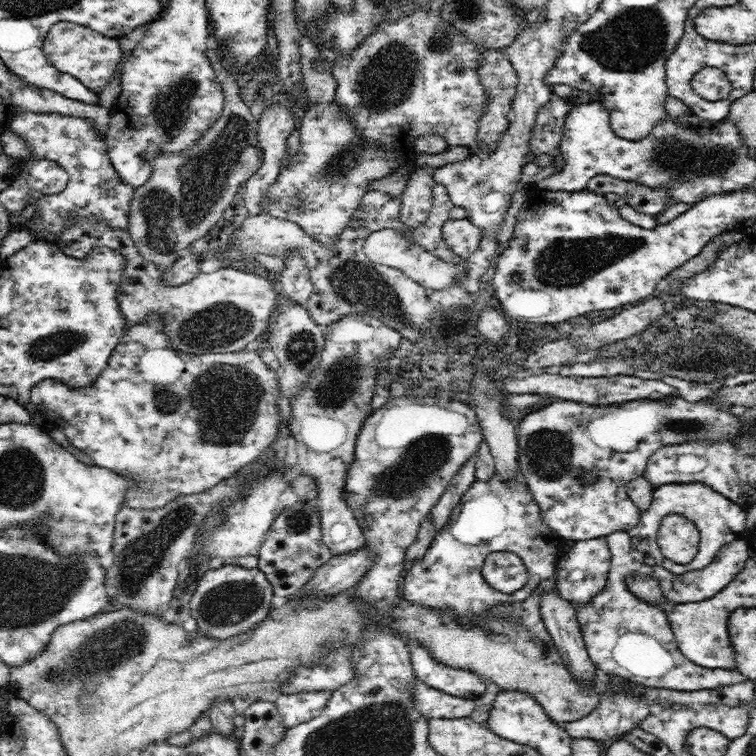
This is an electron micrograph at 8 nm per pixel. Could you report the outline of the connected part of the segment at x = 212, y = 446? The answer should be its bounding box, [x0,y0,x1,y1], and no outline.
[30,312,281,510]

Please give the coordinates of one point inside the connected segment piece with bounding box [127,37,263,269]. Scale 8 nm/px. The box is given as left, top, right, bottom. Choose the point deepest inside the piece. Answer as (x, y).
(186, 194)

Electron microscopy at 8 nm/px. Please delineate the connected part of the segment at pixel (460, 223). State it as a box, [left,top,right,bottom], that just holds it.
[442,217,482,260]

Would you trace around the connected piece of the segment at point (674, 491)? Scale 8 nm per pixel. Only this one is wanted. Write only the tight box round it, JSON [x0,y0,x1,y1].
[629,483,747,574]

